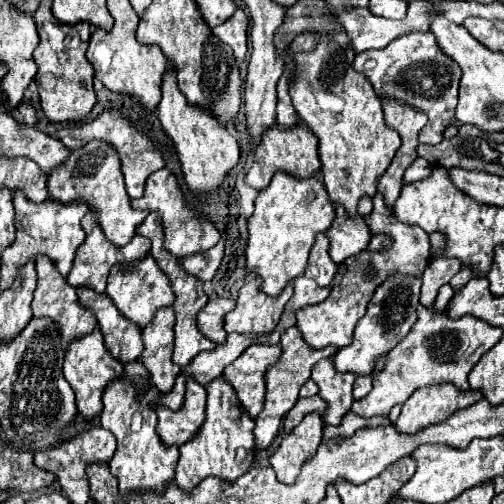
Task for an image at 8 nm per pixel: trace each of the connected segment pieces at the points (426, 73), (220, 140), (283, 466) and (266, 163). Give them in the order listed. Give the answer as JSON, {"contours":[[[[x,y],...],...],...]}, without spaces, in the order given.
{"contours":[[[[432,32],[406,34],[390,42],[384,50],[362,52],[354,58],[352,66],[356,72],[366,76],[382,100],[398,100],[428,116],[428,124],[419,133],[419,143],[440,144],[444,128],[456,122],[454,108],[458,102],[458,82],[462,70],[450,56],[440,52]]],[[[170,70],[166,72],[164,84],[162,84],[158,118],[160,118],[162,130],[174,142],[174,150],[182,166],[184,182],[196,194],[196,198],[200,198],[202,194],[210,194],[210,190],[216,190],[220,182],[226,178],[226,174],[240,162],[240,146],[236,138],[230,136],[228,128],[216,122],[216,118],[212,118],[210,112],[194,108],[184,100],[182,92],[176,86],[176,78]]],[[[316,414],[304,416],[304,420],[282,440],[280,448],[270,458],[270,464],[284,484],[294,484],[304,462],[308,462],[322,440],[322,420]]],[[[276,126],[268,128],[268,132],[264,132],[258,148],[254,150],[254,162],[252,168],[246,172],[244,182],[256,190],[264,190],[268,188],[272,176],[276,172],[286,172],[290,176],[298,176],[298,178],[312,178],[320,174],[320,158],[318,158],[318,140],[316,136],[312,136],[312,132],[304,126],[294,126],[292,130],[278,130]]]]}

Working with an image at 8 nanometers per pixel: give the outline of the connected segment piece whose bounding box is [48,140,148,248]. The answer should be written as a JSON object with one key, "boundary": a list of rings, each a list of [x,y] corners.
{"boundary":[[[92,140],[88,142],[88,146],[74,150],[72,160],[68,160],[68,168],[60,168],[60,172],[52,172],[52,176],[48,176],[48,194],[50,194],[48,198],[54,202],[60,204],[82,202],[90,210],[94,210],[104,236],[118,248],[132,240],[136,224],[140,224],[148,216],[144,212],[136,212],[130,206],[130,198],[126,194],[124,178],[120,172],[120,160],[116,152],[108,148],[108,144],[98,140]]]}

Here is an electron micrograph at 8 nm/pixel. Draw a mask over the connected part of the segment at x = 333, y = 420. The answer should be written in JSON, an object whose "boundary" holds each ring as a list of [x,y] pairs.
{"boundary":[[[334,356],[320,360],[312,368],[312,380],[318,384],[318,396],[328,402],[328,412],[324,414],[324,424],[340,424],[342,416],[350,410],[354,396],[352,384],[358,376],[352,372],[338,372],[334,368]]]}

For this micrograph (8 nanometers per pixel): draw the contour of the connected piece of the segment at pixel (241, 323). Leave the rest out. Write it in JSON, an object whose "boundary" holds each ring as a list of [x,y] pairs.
{"boundary":[[[260,280],[246,282],[236,300],[236,308],[224,316],[224,330],[228,334],[268,334],[276,328],[286,302],[292,296],[292,284],[288,284],[280,296],[270,298],[260,292]]]}

